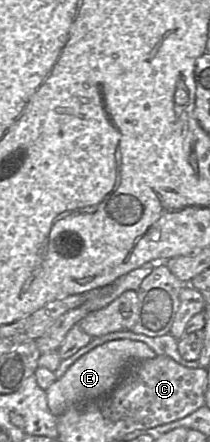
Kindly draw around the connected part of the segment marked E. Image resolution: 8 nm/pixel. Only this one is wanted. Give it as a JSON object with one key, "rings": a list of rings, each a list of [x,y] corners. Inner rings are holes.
{"rings":[[[130,339],[111,340],[96,346],[75,361],[45,390],[50,412],[58,417],[75,404],[104,398],[114,389],[131,364],[155,356],[156,353],[148,345]]]}

